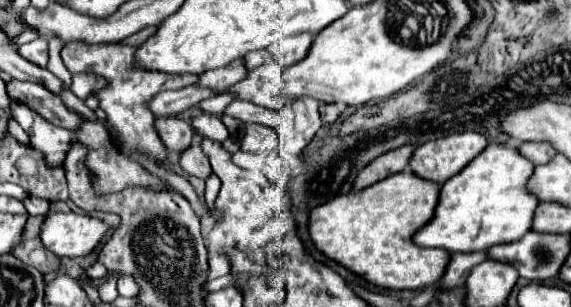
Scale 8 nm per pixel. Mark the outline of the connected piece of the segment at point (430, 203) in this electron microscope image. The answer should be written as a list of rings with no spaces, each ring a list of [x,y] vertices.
[[[405,168],[403,172],[397,172],[395,176],[389,176],[387,180],[381,180],[371,188],[363,188],[357,192],[351,190],[311,210],[309,216],[311,238],[317,250],[321,250],[325,256],[337,260],[339,264],[343,264],[345,268],[349,268],[351,272],[355,272],[357,276],[375,286],[391,290],[417,290],[431,286],[441,280],[451,254],[443,248],[421,248],[413,244],[413,234],[419,232],[433,218],[435,206],[439,202],[439,192],[441,184],[423,180],[415,176],[409,168]]]

